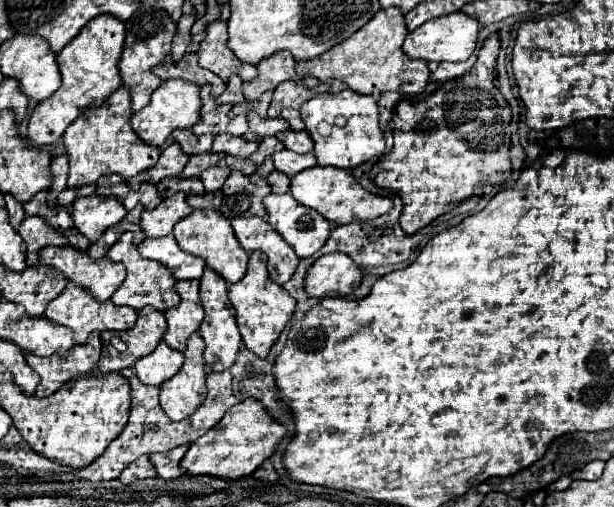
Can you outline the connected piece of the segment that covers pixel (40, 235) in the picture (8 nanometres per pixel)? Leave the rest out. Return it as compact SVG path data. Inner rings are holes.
M27 216L17 232L27 244L27 266L33 266L39 262L41 248L49 244L55 244L55 246L67 244L67 238L61 232L55 232L55 228L51 228L41 216L31 216L31 218Z

